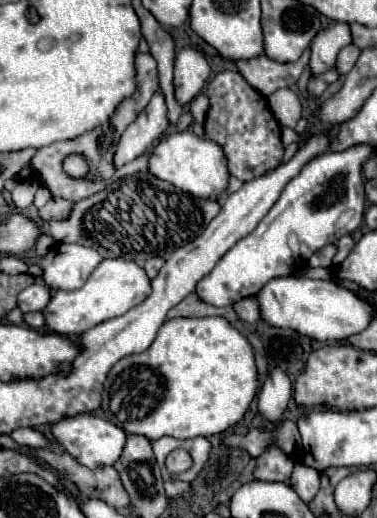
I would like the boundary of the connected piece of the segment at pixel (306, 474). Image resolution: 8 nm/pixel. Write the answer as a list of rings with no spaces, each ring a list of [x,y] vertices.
[[[295,462],[291,474],[291,488],[299,494],[303,502],[311,502],[319,490],[319,472],[311,466],[305,466],[303,462]]]

